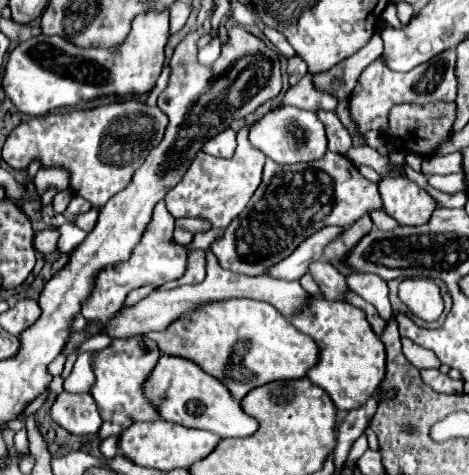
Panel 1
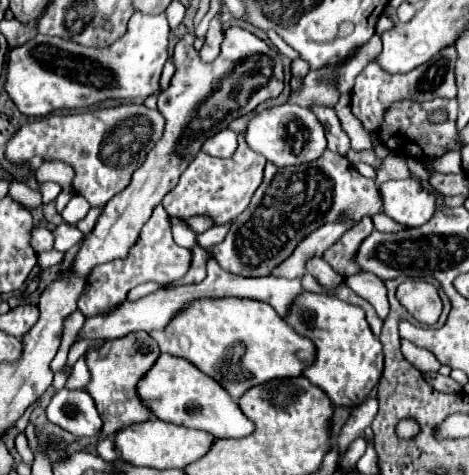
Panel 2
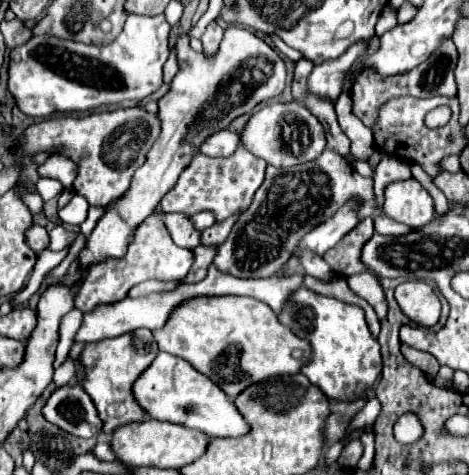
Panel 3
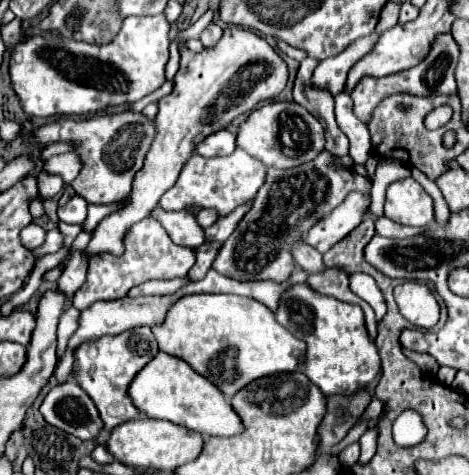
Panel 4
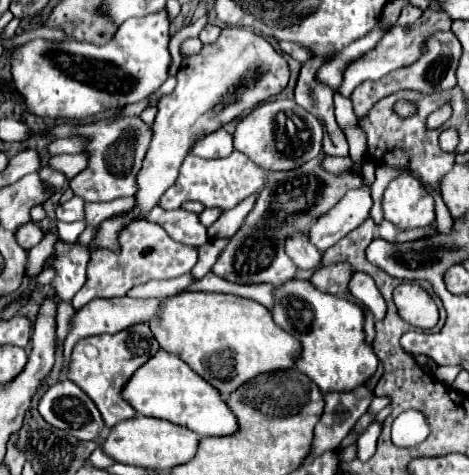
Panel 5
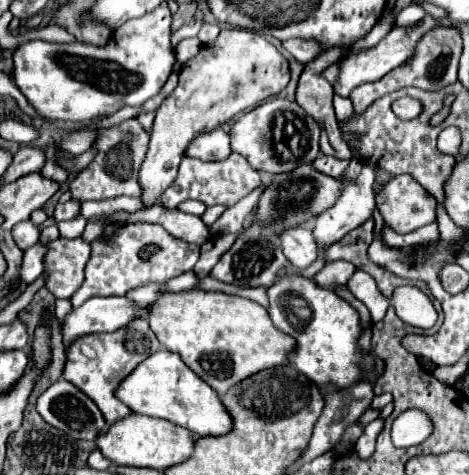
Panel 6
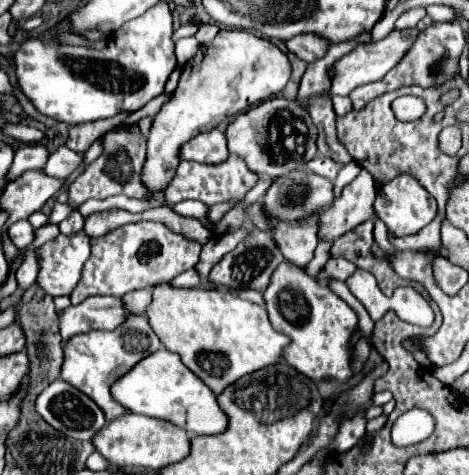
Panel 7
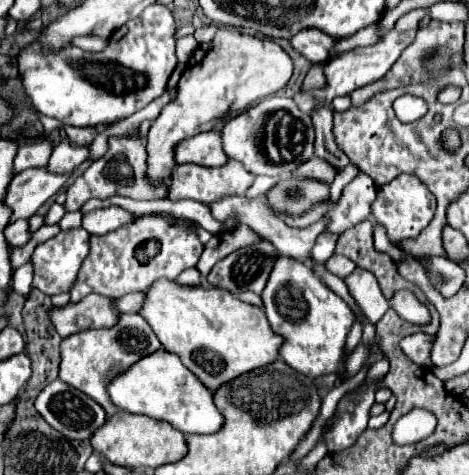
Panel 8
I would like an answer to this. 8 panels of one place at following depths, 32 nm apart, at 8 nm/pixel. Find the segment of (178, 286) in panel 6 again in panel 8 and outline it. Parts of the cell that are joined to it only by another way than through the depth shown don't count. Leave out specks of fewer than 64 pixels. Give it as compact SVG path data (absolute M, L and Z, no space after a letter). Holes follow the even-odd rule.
M196 268L184 270L174 282L176 282L176 284L188 284L188 286L198 286L198 284L202 284L202 280L200 280L200 272L196 272Z

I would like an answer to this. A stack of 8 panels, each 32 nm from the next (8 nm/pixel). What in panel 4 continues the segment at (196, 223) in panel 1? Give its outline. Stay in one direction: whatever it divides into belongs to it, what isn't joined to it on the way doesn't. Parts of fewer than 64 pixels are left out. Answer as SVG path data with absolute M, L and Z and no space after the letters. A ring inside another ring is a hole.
M200 210L200 212L196 212L194 216L196 216L196 222L198 222L198 226L202 226L202 228L208 228L208 226L212 226L212 224L216 222L216 218L218 218L214 210Z

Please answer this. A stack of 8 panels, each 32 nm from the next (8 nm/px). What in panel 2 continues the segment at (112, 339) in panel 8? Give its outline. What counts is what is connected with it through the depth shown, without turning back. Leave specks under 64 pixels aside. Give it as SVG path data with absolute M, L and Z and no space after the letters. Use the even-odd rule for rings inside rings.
M134 332L124 338L108 340L102 348L90 348L86 352L86 362L92 372L92 382L88 384L88 392L96 402L96 408L102 416L102 436L114 436L120 428L126 428L134 422L146 422L152 418L152 412L138 396L138 382L158 360L160 350L158 344L146 332Z

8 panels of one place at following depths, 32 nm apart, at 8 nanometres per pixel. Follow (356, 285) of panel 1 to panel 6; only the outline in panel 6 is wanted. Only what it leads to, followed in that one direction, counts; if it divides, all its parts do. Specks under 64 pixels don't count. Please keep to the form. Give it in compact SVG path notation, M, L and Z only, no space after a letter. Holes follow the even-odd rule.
M358 270L354 272L354 276L350 278L348 282L348 290L368 306L370 310L370 316L374 322L382 320L386 310L388 310L388 300L380 294L374 278L370 274L366 274L363 270Z

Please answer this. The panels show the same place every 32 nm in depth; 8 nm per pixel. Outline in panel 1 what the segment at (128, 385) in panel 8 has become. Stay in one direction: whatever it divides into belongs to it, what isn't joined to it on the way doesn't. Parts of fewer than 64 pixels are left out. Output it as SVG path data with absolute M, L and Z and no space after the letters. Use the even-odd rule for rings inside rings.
M168 354L160 356L146 384L148 384L146 388L148 396L160 410L160 416L168 422L176 422L188 428L210 430L220 438L244 438L258 430L258 422L252 416L244 414L240 402L234 400L228 388L214 376L206 374L200 366L196 366L188 358L180 358L180 356L176 358Z

